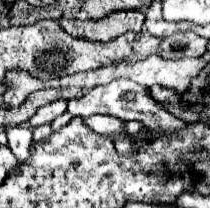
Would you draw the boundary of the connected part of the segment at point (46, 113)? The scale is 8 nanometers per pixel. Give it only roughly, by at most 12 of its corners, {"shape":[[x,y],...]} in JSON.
{"shape":[[66,100],[38,108],[28,120],[32,128],[50,124],[66,112]]}

